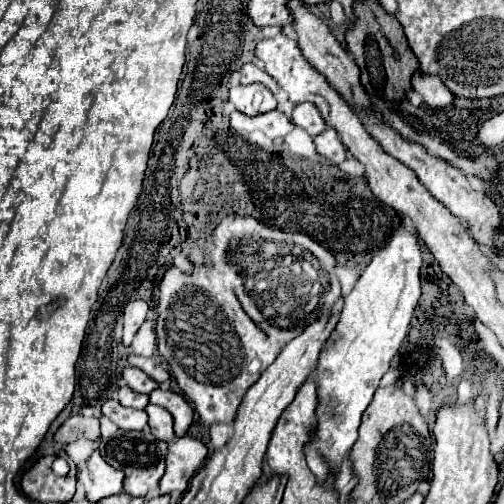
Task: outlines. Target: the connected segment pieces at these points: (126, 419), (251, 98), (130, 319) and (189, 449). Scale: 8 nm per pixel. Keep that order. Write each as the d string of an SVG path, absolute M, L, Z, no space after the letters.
M116 400L104 402L102 414L108 416L122 430L144 430L144 426L148 424L148 414L144 410L124 408Z
M248 84L248 86L232 86L228 100L234 104L236 110L256 116L262 112L276 110L276 98L268 92L262 84Z
M134 300L124 308L124 338L122 338L124 346L130 346L134 334L138 332L138 328L146 318L146 312L148 312L148 304L144 300Z
M190 436L172 442L166 454L166 474L162 476L158 486L160 494L170 494L176 490L184 492L188 488L190 478L204 464L206 454L208 454L206 446Z

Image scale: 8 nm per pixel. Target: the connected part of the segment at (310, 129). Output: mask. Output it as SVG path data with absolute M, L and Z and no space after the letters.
M304 102L304 104L298 104L294 108L294 114L290 118L294 124L298 124L300 128L304 128L310 136L318 136L320 132L326 130L326 122L322 118L322 114L318 112L318 108L310 102Z

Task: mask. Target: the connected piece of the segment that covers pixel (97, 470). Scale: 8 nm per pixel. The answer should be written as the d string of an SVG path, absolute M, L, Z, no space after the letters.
M94 450L84 464L78 464L78 482L84 484L86 498L90 502L98 502L100 498L120 494L122 478L124 474L106 464L98 450Z

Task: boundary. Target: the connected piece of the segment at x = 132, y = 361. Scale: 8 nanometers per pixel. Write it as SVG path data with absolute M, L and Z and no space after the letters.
M130 354L130 356L128 356L128 364L130 364L130 366L134 366L134 368L144 370L144 372L146 372L154 382L158 382L158 384L170 378L168 370L166 370L162 364L158 364L156 360L152 360L152 358L142 358L142 356Z

